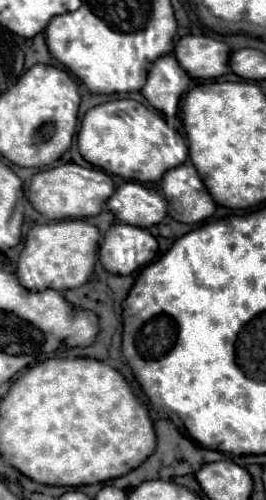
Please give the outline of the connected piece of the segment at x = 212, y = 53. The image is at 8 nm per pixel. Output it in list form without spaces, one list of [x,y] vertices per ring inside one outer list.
[[[183,36],[175,46],[175,58],[191,78],[219,78],[229,72],[229,46],[209,36]]]

